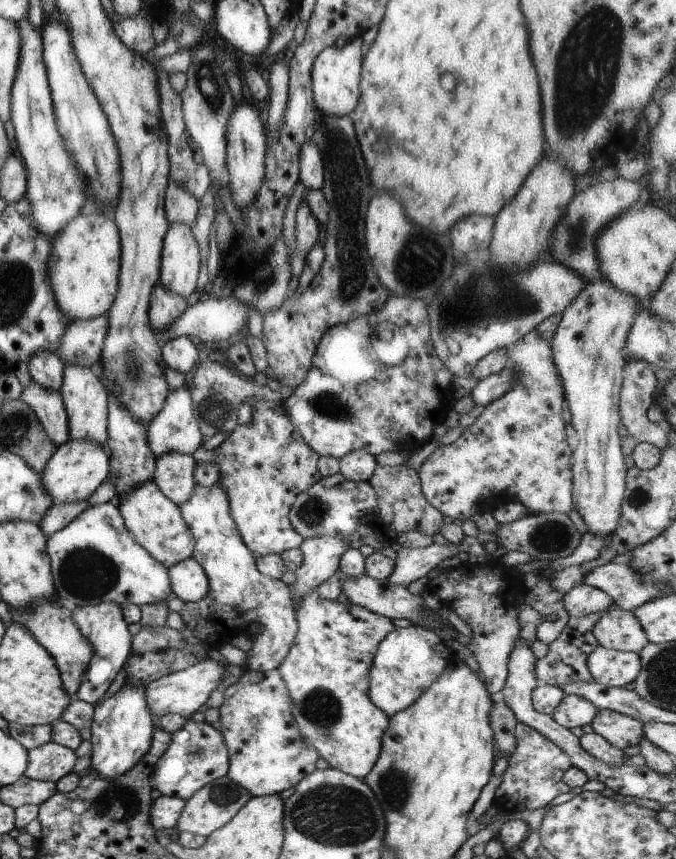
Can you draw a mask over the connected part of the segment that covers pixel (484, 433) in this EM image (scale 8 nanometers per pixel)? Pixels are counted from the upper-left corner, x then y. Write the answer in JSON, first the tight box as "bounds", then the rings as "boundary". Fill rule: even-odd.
{"bounds":[417,328,572,522],"boundary":[[[533,328],[508,348],[507,356],[506,366],[514,368],[515,384],[503,396],[485,405],[476,420],[471,422],[454,442],[437,447],[417,470],[426,501],[443,516],[452,520],[463,522],[471,519],[472,513],[485,502],[513,501],[513,498],[531,513],[557,511],[569,514],[572,510],[572,451],[565,441],[567,430],[561,419],[561,402],[564,397],[551,358],[549,341],[541,339]]]}

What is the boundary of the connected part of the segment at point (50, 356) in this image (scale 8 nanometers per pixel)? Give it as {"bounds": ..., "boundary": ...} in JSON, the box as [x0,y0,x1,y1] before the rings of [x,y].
{"bounds":[26,349,64,391],"boundary":[[[37,349],[26,362],[31,380],[43,388],[57,391],[62,383],[64,364],[57,354]]]}

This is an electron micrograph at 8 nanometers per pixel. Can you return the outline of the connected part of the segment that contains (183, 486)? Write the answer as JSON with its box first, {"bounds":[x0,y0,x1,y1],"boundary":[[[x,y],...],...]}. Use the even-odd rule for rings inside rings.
{"bounds":[150,453,196,507],"boundary":[[[165,453],[155,460],[153,474],[150,480],[157,485],[157,488],[163,493],[163,496],[166,496],[174,505],[179,507],[184,502],[187,502],[191,496],[194,487],[192,474],[196,465],[191,455]]]}

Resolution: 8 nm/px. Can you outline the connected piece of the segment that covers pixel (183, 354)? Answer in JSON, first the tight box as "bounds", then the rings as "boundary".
{"bounds":[161,335,197,374],"boundary":[[[183,335],[165,341],[161,352],[165,366],[181,374],[187,374],[197,364],[197,348]]]}

